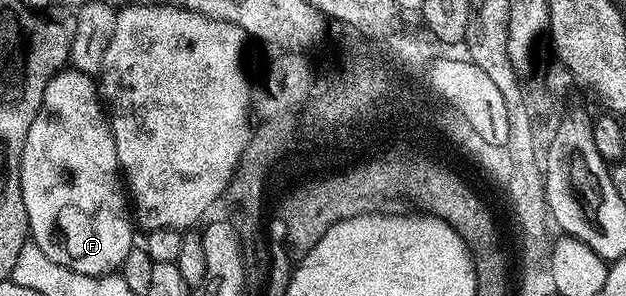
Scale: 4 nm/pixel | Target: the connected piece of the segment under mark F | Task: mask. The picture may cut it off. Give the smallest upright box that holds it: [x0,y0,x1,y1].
[20,68,134,274]

